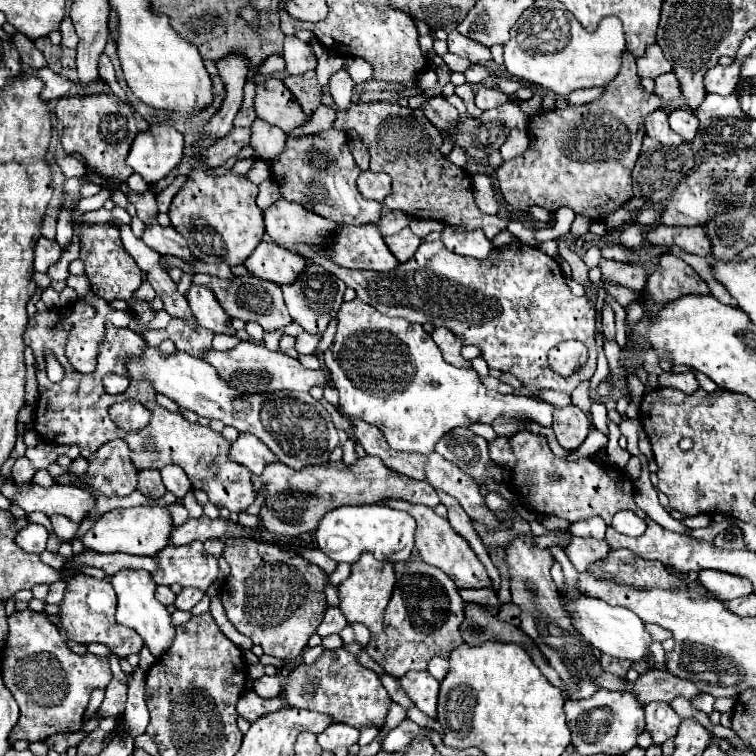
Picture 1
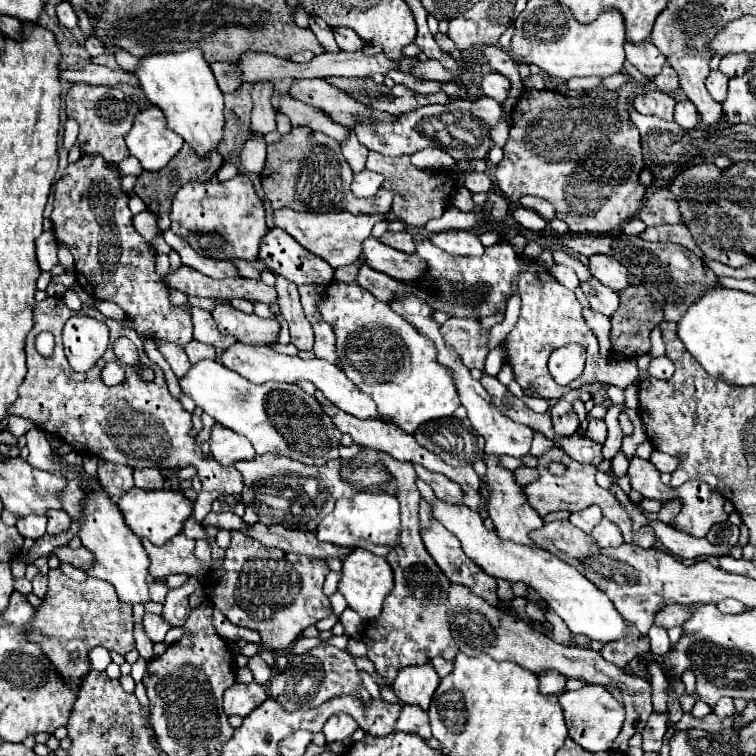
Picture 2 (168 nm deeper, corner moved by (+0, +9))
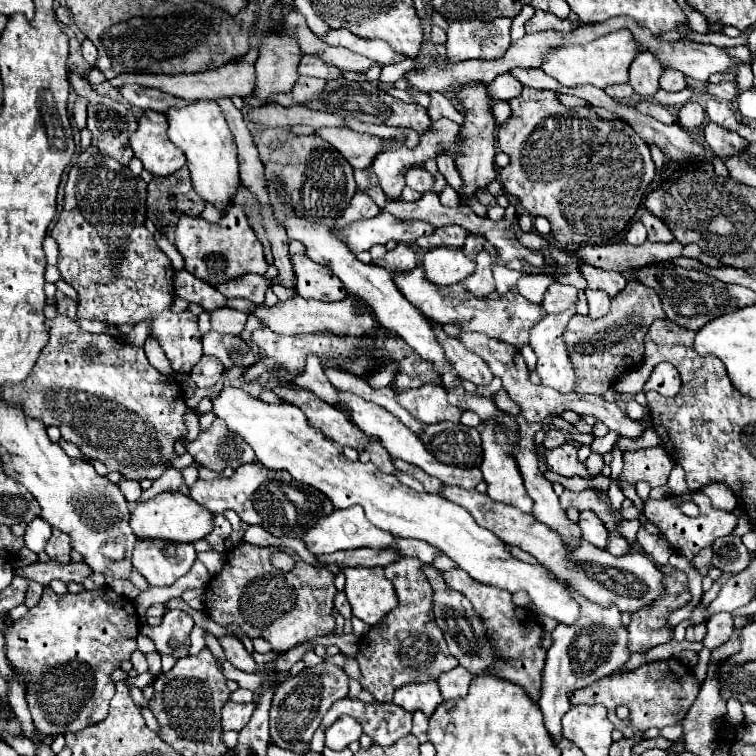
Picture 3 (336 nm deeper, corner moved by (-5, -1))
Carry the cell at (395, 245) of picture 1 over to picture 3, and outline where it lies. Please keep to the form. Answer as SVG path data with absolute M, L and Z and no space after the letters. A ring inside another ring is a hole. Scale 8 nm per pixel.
M397 245L395 249L387 251L383 261L379 261L379 267L387 271L411 271L417 267L417 255L409 245Z

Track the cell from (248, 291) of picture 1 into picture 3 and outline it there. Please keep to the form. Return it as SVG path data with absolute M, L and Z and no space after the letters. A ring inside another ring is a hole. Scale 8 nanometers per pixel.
M185 269L175 273L175 293L177 293L177 297L181 297L189 303L201 305L209 313L215 309L227 307L225 295L219 295L219 291L215 287L211 287L209 283L203 283L201 279L195 279L195 275L191 275Z

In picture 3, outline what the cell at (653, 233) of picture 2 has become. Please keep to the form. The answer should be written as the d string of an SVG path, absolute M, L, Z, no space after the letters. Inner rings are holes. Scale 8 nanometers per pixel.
M679 241L671 243L651 243L629 245L629 243L611 243L611 245L587 245L579 249L579 255L585 263L601 267L605 271L627 271L657 261L669 261L683 255L683 245Z

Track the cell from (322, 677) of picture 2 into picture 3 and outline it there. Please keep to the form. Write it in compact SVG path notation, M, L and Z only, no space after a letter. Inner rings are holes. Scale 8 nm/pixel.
M321 663L317 667L303 669L297 677L283 681L275 689L273 703L271 703L271 739L273 743L283 749L307 753L305 745L311 741L313 731L317 731L321 717L327 713L327 709L337 699L347 697L347 693L349 693L349 675L333 663Z

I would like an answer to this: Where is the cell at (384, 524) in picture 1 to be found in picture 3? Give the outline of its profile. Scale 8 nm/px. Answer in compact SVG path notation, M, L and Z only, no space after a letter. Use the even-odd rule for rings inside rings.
M355 505L349 509L335 509L331 515L319 519L311 531L305 533L303 537L307 549L313 555L321 555L321 553L335 553L341 549L359 549L359 547L369 547L375 551L383 551L383 549L393 549L399 551L399 555L409 555L409 557L419 557L423 563L431 563L433 555L439 551L435 547L431 547L429 543L423 543L419 539L399 539L397 535L389 535L389 531L383 531L379 527L375 527L367 517L363 507Z

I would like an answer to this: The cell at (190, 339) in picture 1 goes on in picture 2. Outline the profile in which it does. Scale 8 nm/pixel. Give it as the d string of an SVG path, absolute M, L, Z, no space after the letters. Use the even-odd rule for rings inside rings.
M192 341L188 347L186 347L186 355L190 359L190 363L198 363L200 359L216 359L216 351L212 345L202 345L200 341Z

